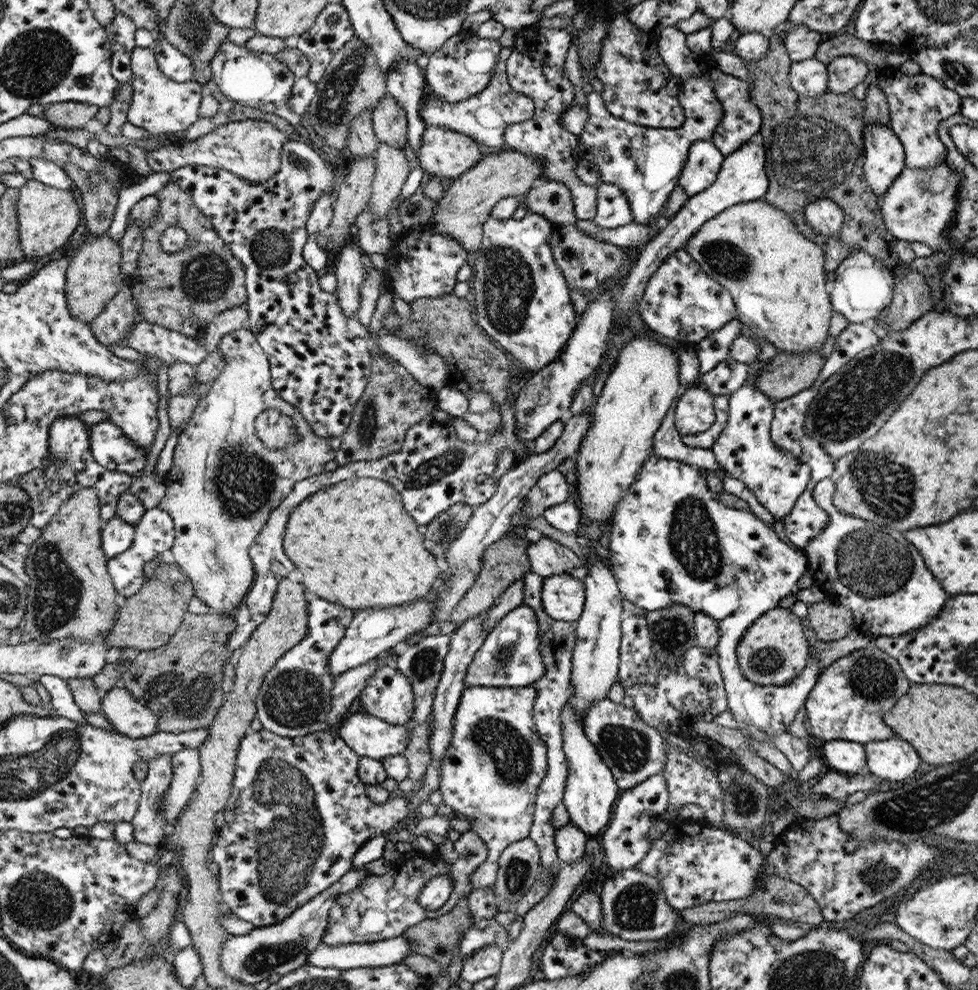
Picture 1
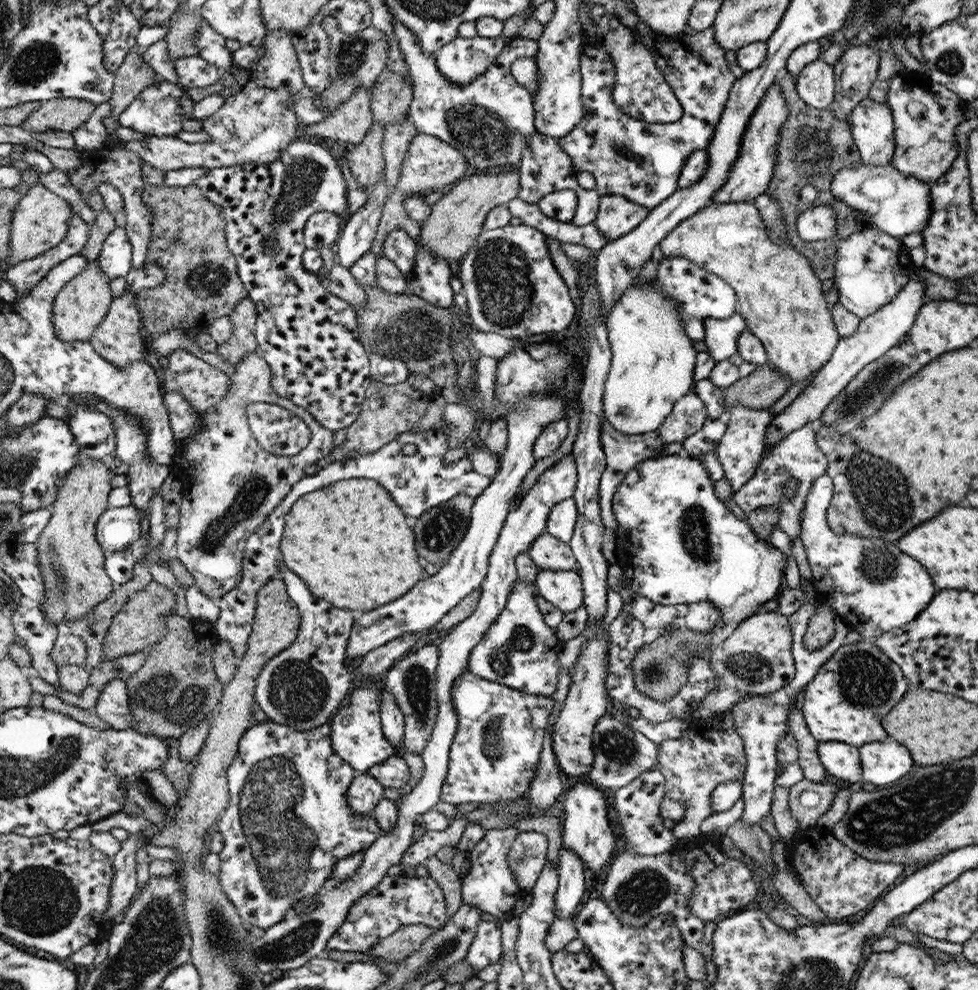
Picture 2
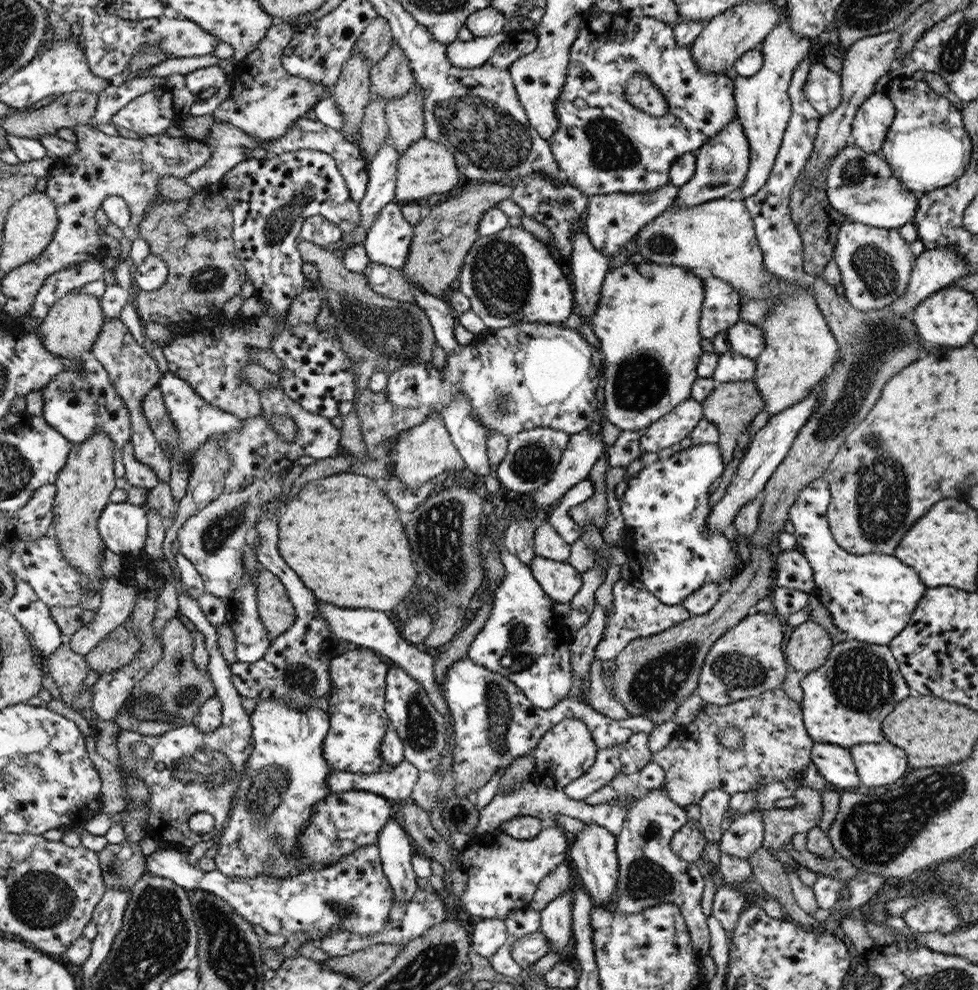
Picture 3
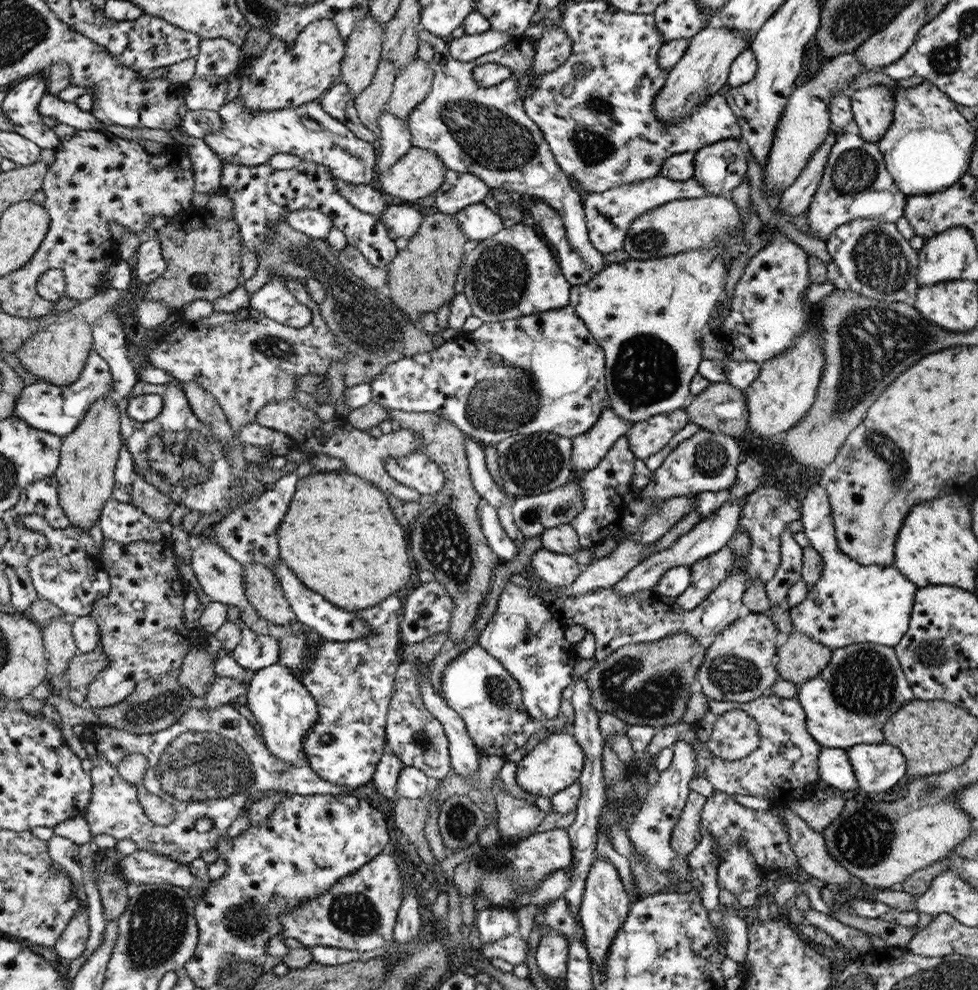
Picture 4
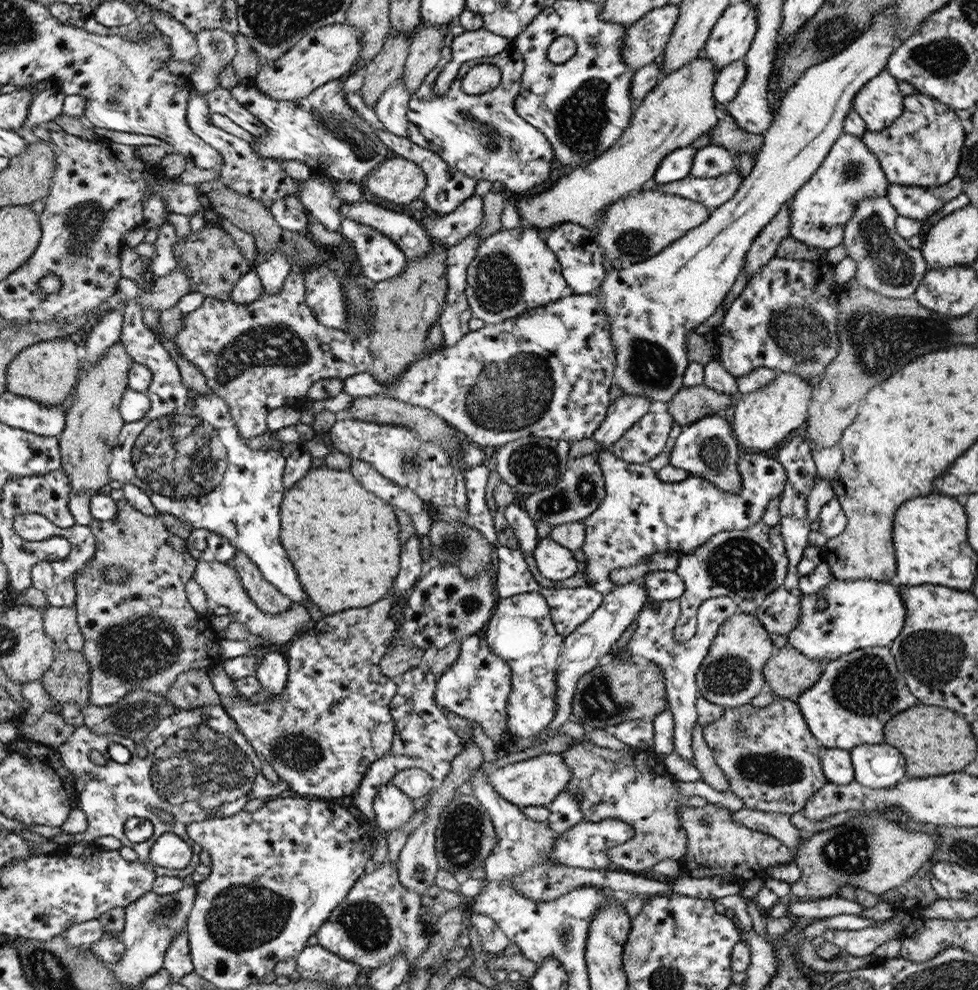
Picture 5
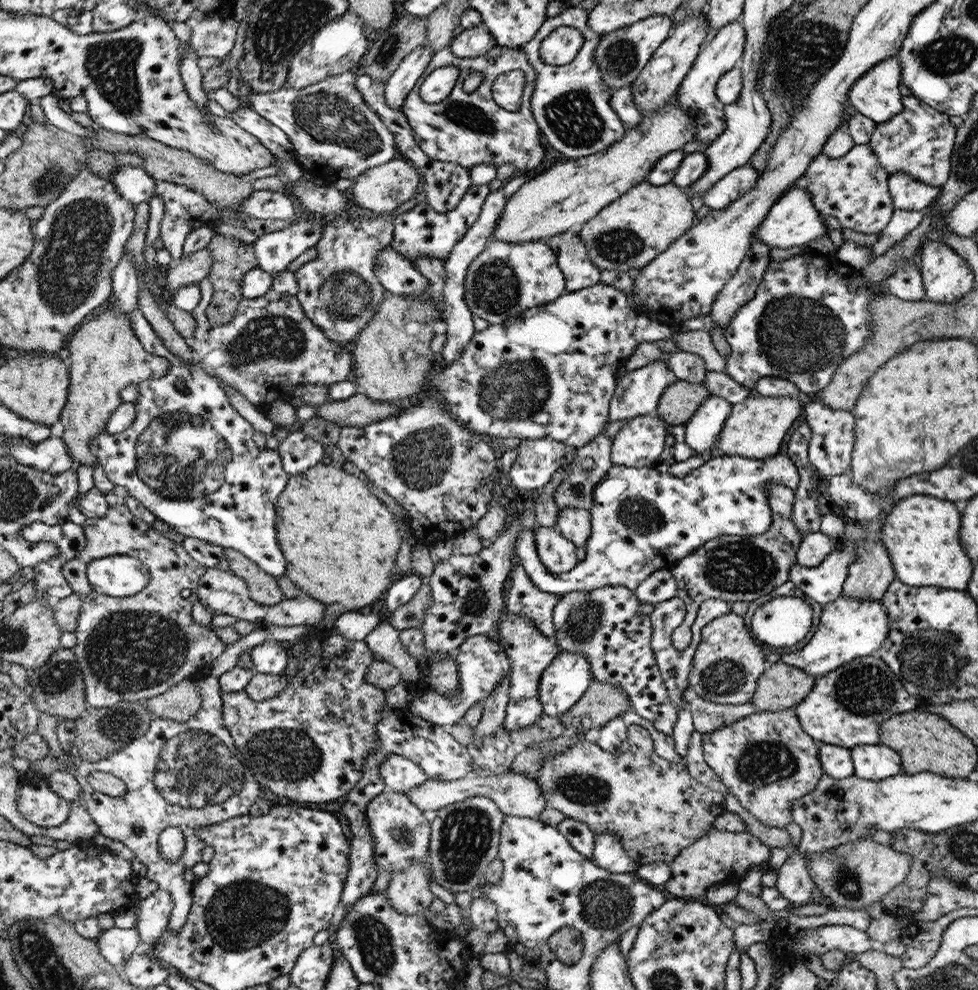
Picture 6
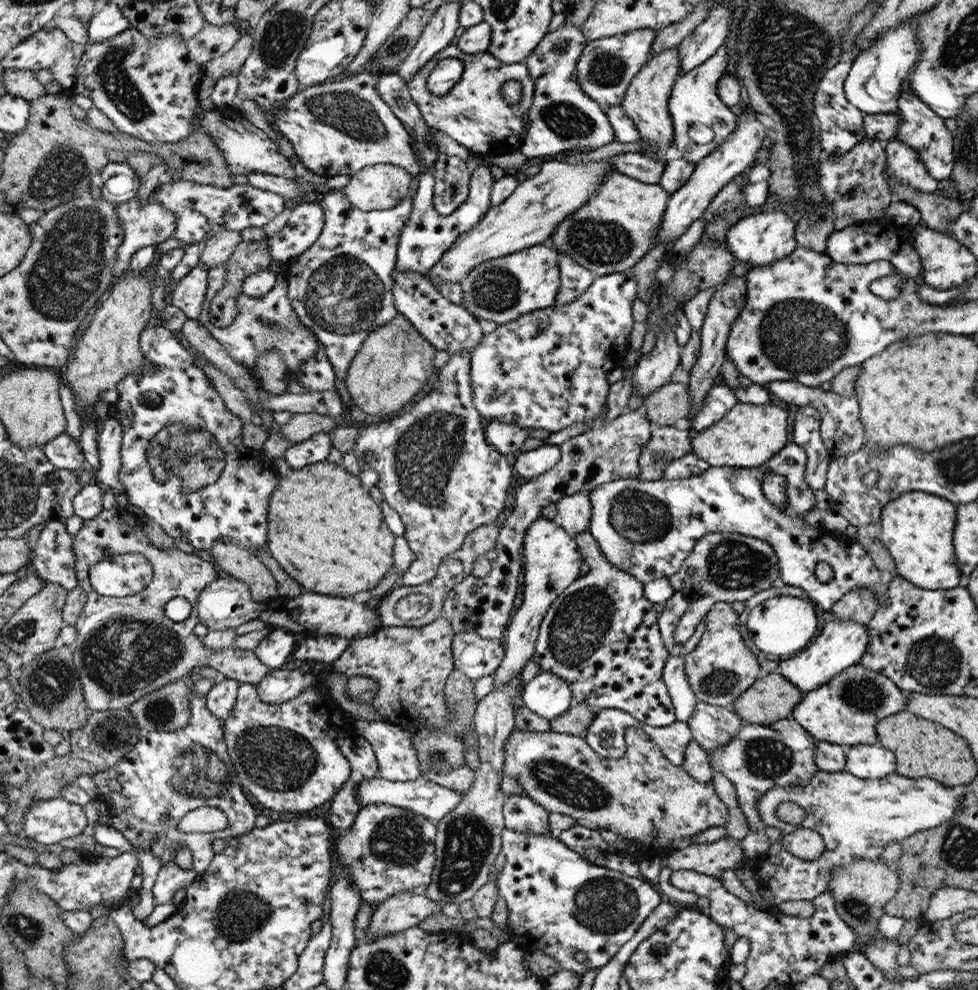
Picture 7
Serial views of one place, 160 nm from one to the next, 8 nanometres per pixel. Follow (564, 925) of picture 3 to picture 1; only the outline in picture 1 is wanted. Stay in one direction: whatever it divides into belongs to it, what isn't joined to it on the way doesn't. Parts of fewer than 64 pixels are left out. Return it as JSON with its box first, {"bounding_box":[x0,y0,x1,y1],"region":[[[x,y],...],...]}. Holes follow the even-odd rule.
{"bounding_box":[555,823,590,865],"region":[[[570,823],[555,831],[557,855],[563,865],[572,865],[580,861],[585,851],[589,850],[590,842],[579,828]]]}

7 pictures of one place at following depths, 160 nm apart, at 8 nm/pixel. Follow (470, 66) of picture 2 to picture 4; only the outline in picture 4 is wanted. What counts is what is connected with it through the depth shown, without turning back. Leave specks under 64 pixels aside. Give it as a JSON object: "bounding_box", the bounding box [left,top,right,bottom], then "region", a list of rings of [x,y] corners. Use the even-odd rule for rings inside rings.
{"bounding_box":[448,30,513,62],"region":[[[492,30],[475,35],[462,35],[459,38],[451,37],[448,40],[449,51],[454,60],[458,62],[470,62],[480,58],[484,54],[490,54],[500,50],[510,42],[513,35]]]}

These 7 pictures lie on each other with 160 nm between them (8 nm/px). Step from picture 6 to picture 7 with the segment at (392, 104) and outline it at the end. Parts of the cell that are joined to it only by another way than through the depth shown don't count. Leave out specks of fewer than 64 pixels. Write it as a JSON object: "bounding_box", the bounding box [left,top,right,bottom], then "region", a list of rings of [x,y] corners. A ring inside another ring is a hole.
{"bounding_box":[396,1,461,83],"region":[[[460,1],[445,2],[434,11],[412,52],[396,70],[404,82],[407,83],[428,60],[456,41],[455,32],[461,25],[459,23],[461,5]]]}

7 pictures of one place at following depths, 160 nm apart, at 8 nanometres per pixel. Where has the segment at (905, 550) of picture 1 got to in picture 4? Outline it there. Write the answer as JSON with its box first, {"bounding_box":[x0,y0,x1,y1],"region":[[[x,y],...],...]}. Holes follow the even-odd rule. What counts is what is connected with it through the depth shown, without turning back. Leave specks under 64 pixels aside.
{"bounding_box":[790,483,918,652],"region":[[[818,483],[813,485],[810,492],[807,492],[804,497],[798,519],[804,525],[803,531],[810,541],[810,546],[820,554],[824,564],[820,579],[812,586],[809,597],[799,604],[797,610],[790,613],[790,619],[792,619],[792,625],[794,625],[793,631],[804,633],[814,642],[818,642],[830,650],[832,649],[832,652],[838,648],[859,643],[896,647],[903,634],[909,630],[918,586],[910,580],[906,580],[906,577],[893,565],[866,566],[858,564],[838,548],[829,496]],[[814,599],[819,601],[818,606],[814,603]]]}

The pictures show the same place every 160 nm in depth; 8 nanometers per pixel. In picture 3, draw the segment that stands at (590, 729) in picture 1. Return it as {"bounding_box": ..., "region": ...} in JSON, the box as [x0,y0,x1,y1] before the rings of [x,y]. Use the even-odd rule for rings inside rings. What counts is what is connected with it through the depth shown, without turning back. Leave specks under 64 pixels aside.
{"bounding_box":[563,733,650,800],"region":[[[644,733],[636,734],[630,736],[626,742],[598,749],[594,764],[586,773],[566,785],[563,791],[572,800],[585,800],[617,774],[635,778],[650,762],[649,736]]]}

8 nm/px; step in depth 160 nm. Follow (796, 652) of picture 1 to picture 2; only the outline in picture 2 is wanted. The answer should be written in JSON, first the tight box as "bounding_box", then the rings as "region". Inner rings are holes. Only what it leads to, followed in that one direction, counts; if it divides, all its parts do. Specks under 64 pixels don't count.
{"bounding_box":[696,612,796,716],"region":[[[760,612],[744,620],[724,642],[716,645],[709,665],[717,676],[717,685],[702,699],[696,716],[714,716],[728,711],[747,694],[768,694],[794,680],[796,662],[792,655],[793,638],[788,619],[776,612]]]}

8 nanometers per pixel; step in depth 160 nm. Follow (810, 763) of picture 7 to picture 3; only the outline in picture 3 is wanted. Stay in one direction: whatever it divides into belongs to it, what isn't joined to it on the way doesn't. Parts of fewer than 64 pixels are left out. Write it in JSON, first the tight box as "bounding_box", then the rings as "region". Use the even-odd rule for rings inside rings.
{"bounding_box":[651,688,814,810],"region":[[[778,688],[724,706],[704,703],[698,717],[689,724],[680,725],[672,740],[664,748],[651,755],[651,762],[659,764],[664,769],[665,782],[662,786],[666,787],[677,805],[687,810],[687,806],[699,803],[703,794],[710,789],[720,788],[733,795],[737,792],[754,790],[763,780],[768,783],[787,778],[799,780],[804,769],[812,761],[814,743],[804,726],[801,705]],[[726,728],[736,728],[743,736],[742,749],[731,750],[721,744],[717,736]]]}

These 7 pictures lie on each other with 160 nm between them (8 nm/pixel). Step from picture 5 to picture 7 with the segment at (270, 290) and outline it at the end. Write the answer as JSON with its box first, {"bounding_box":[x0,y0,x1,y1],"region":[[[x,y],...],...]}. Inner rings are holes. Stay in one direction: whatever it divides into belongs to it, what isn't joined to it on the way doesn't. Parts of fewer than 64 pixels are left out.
{"bounding_box":[267,201,324,264],"region":[[[300,201],[290,212],[286,226],[280,232],[267,237],[273,260],[286,264],[292,257],[306,252],[320,237],[324,226],[324,211],[320,204]]]}

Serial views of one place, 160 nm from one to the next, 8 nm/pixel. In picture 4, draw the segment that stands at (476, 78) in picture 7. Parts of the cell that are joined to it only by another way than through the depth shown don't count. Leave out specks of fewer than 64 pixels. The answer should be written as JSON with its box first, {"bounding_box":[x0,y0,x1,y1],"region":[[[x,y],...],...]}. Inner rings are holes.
{"bounding_box":[408,34,608,276],"region":[[[432,34],[430,40],[419,40],[417,54],[430,65],[434,71],[435,80],[425,101],[418,104],[418,108],[410,116],[408,127],[411,134],[411,147],[435,151],[442,163],[446,165],[446,169],[474,174],[491,189],[499,187],[515,196],[527,194],[530,197],[536,196],[545,200],[561,216],[570,246],[580,254],[580,258],[589,266],[593,276],[608,265],[602,259],[604,254],[596,250],[589,240],[583,207],[584,195],[576,189],[569,176],[558,167],[548,142],[544,139],[544,134],[530,118],[526,117],[522,109],[522,99],[517,91],[517,84],[519,76],[523,76],[523,72],[529,70],[535,60],[535,48],[532,48],[530,41],[525,40],[523,35],[513,35],[510,42],[496,52],[484,54],[470,62],[458,62],[450,54],[448,40]],[[485,63],[498,63],[509,68],[510,78],[490,88],[480,88],[473,81],[472,71],[476,66]]]}

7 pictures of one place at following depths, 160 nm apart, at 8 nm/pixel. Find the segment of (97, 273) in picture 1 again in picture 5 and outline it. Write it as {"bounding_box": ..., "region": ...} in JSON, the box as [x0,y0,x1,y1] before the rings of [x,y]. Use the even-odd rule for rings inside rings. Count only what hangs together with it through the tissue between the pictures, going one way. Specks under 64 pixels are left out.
{"bounding_box":[6,337,82,406],"region":[[[75,337],[45,340],[21,350],[10,361],[6,373],[7,392],[37,400],[46,406],[56,406],[72,396],[81,371],[82,363],[76,355]]]}

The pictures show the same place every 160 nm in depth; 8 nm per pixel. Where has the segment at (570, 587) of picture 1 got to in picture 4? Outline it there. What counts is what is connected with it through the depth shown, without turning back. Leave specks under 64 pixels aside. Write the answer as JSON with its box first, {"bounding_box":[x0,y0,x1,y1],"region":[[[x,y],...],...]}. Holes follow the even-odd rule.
{"bounding_box":[530,547,583,588],"region":[[[544,547],[533,553],[530,566],[546,584],[557,588],[574,584],[583,569],[574,555],[554,552]]]}

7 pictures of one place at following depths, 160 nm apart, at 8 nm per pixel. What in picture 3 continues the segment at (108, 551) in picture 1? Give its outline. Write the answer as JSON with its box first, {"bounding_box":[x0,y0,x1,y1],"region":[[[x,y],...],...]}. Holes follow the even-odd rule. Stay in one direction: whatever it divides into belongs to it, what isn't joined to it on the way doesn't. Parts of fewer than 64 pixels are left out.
{"bounding_box":[97,502,149,557],"region":[[[110,502],[97,523],[105,547],[121,556],[136,557],[149,537],[149,518],[145,508]]]}

